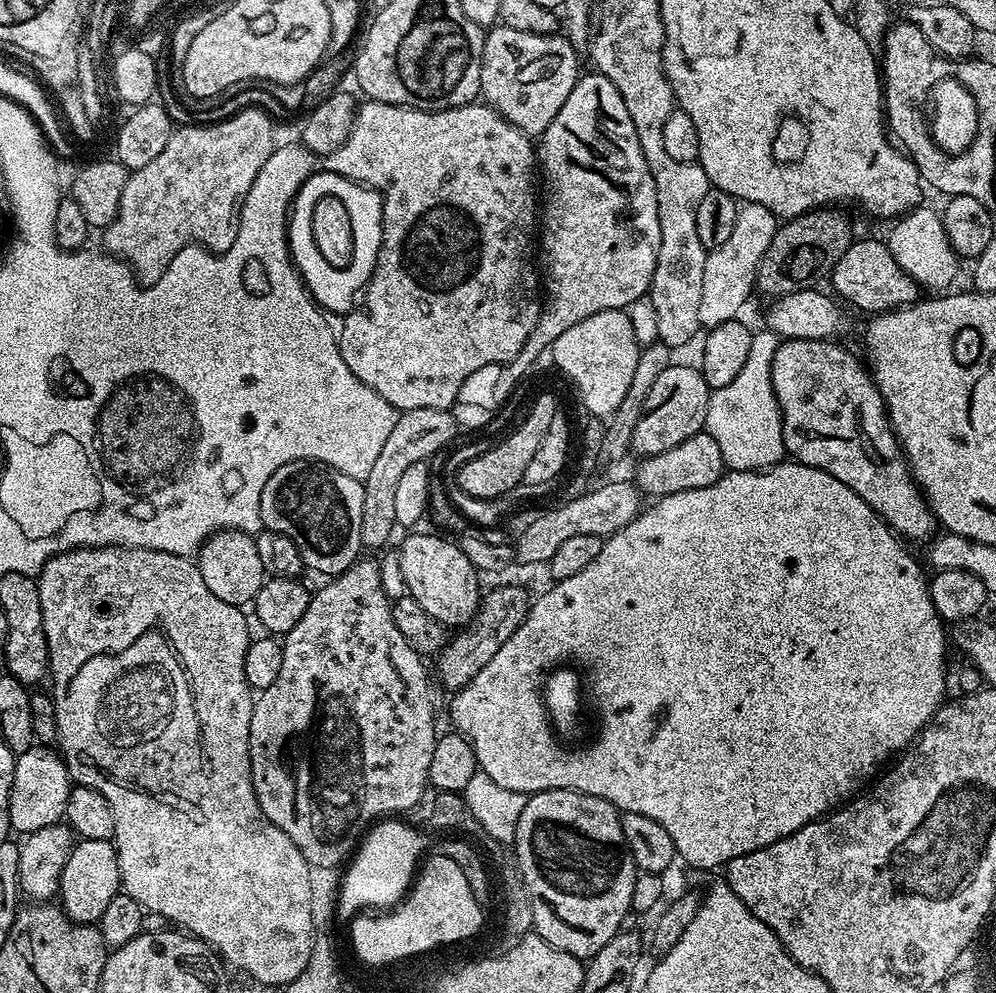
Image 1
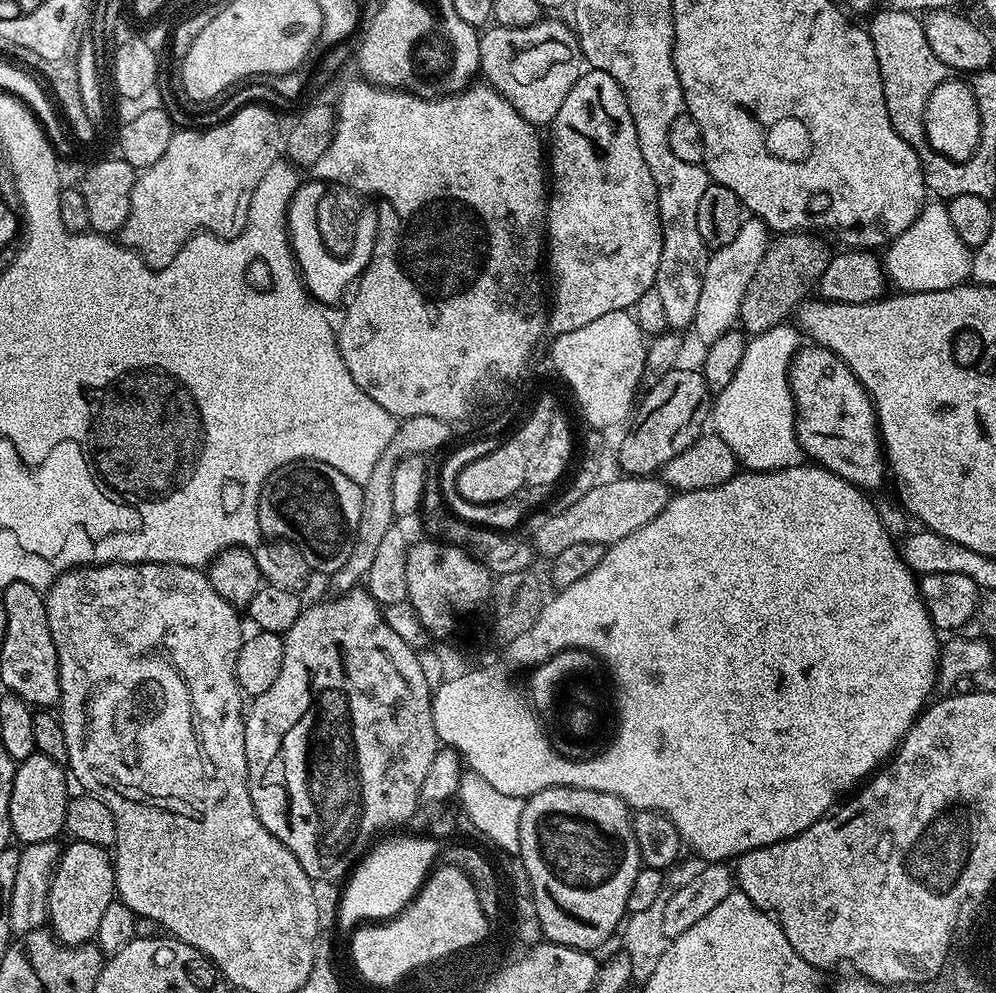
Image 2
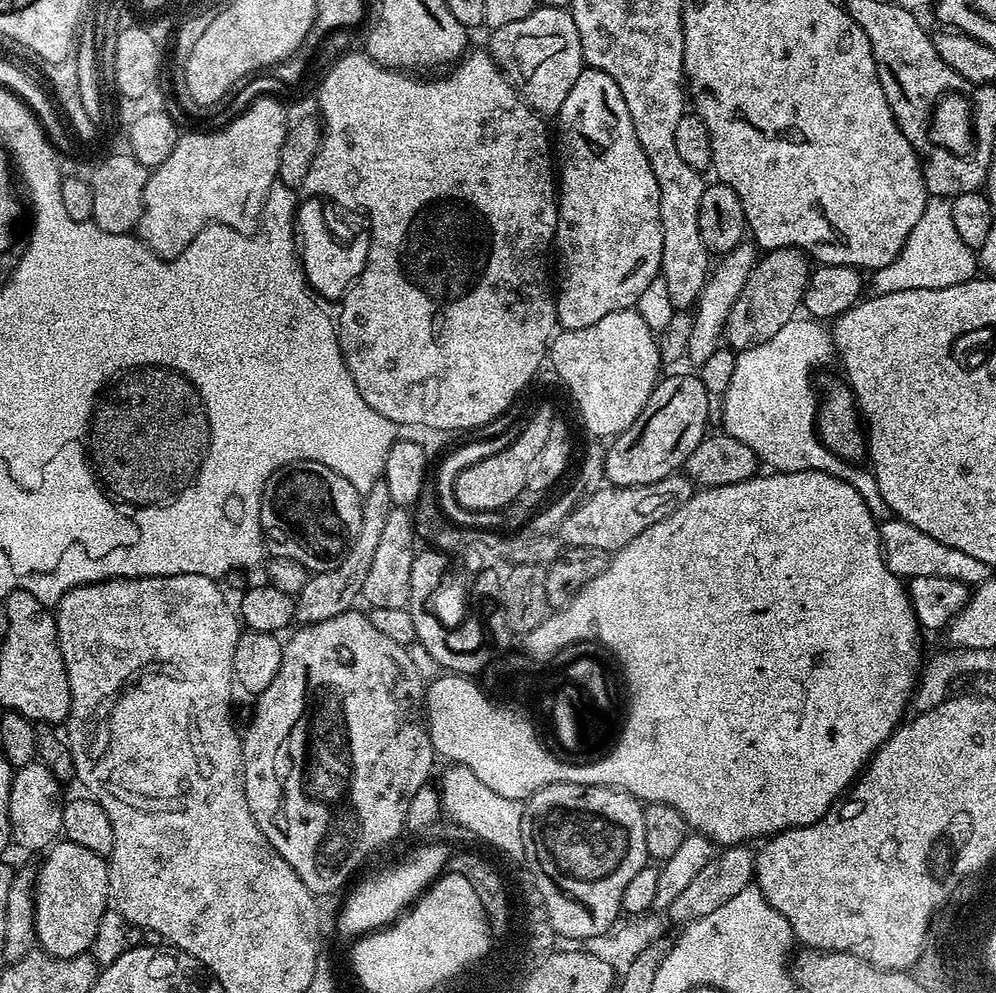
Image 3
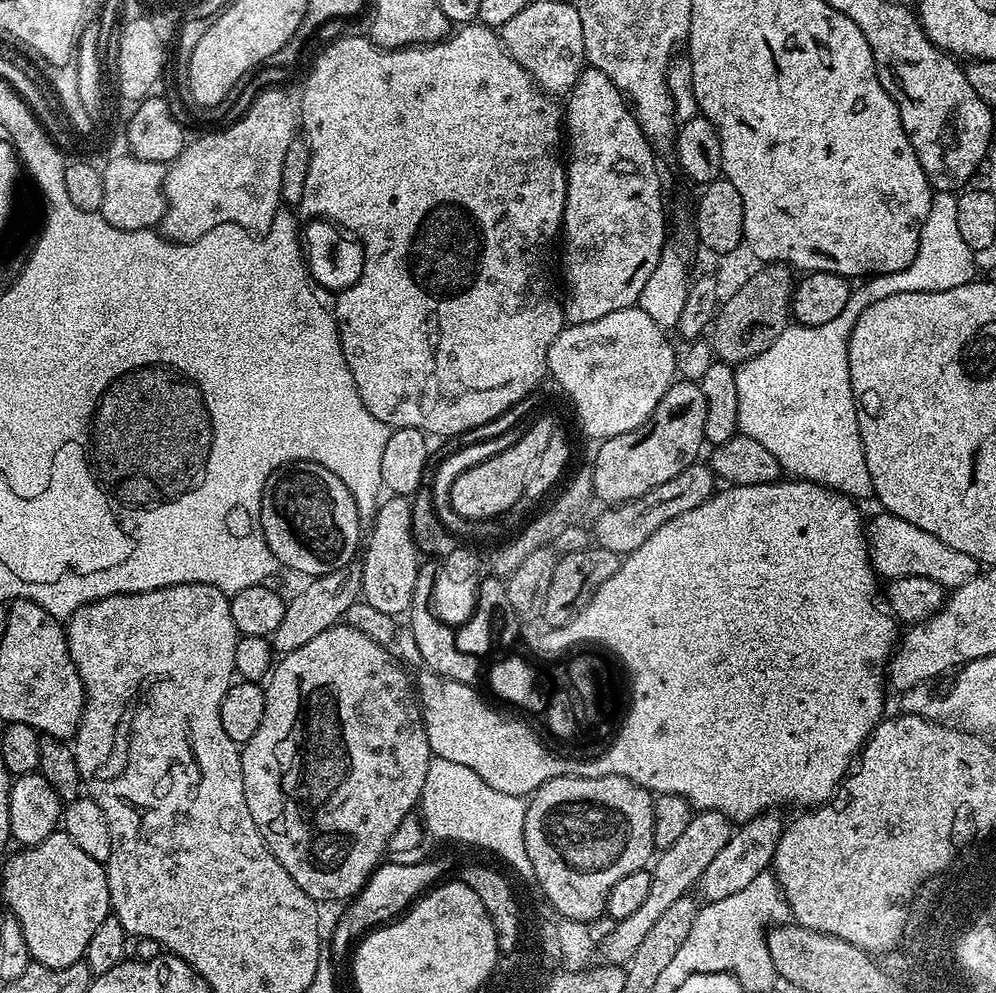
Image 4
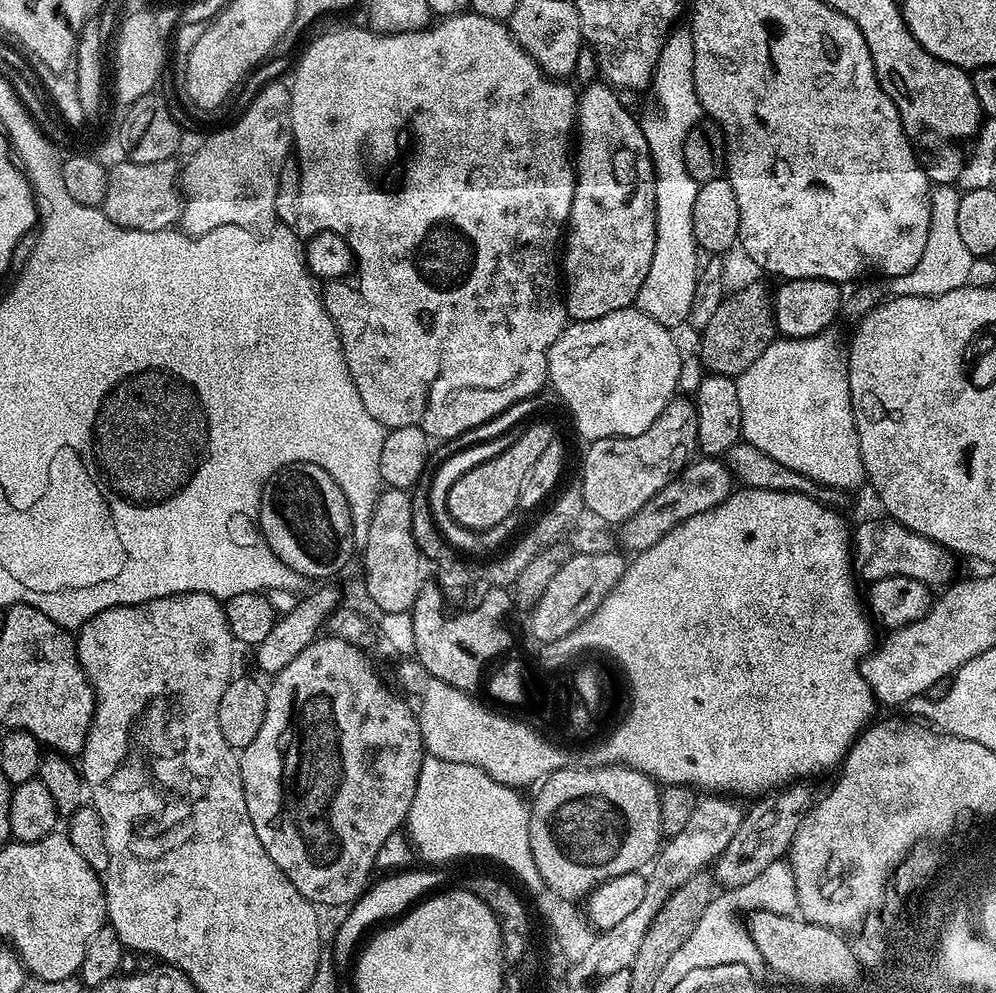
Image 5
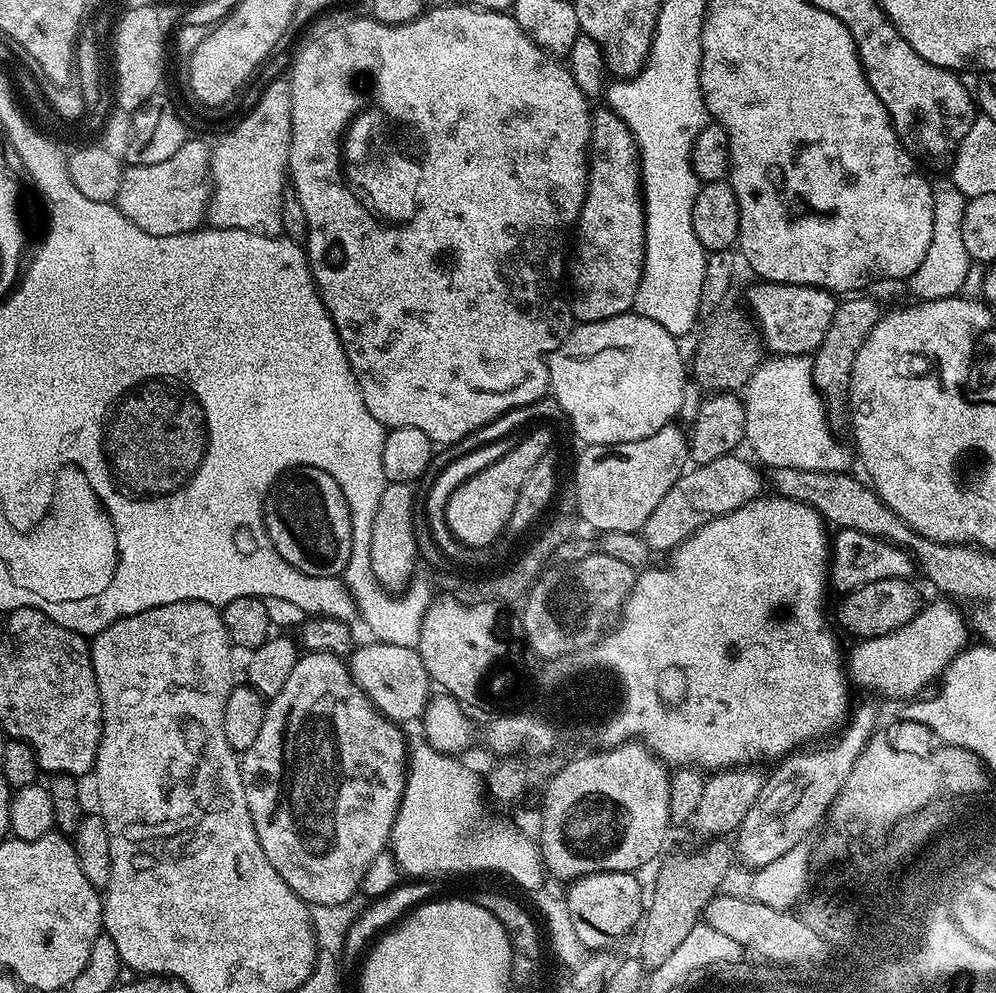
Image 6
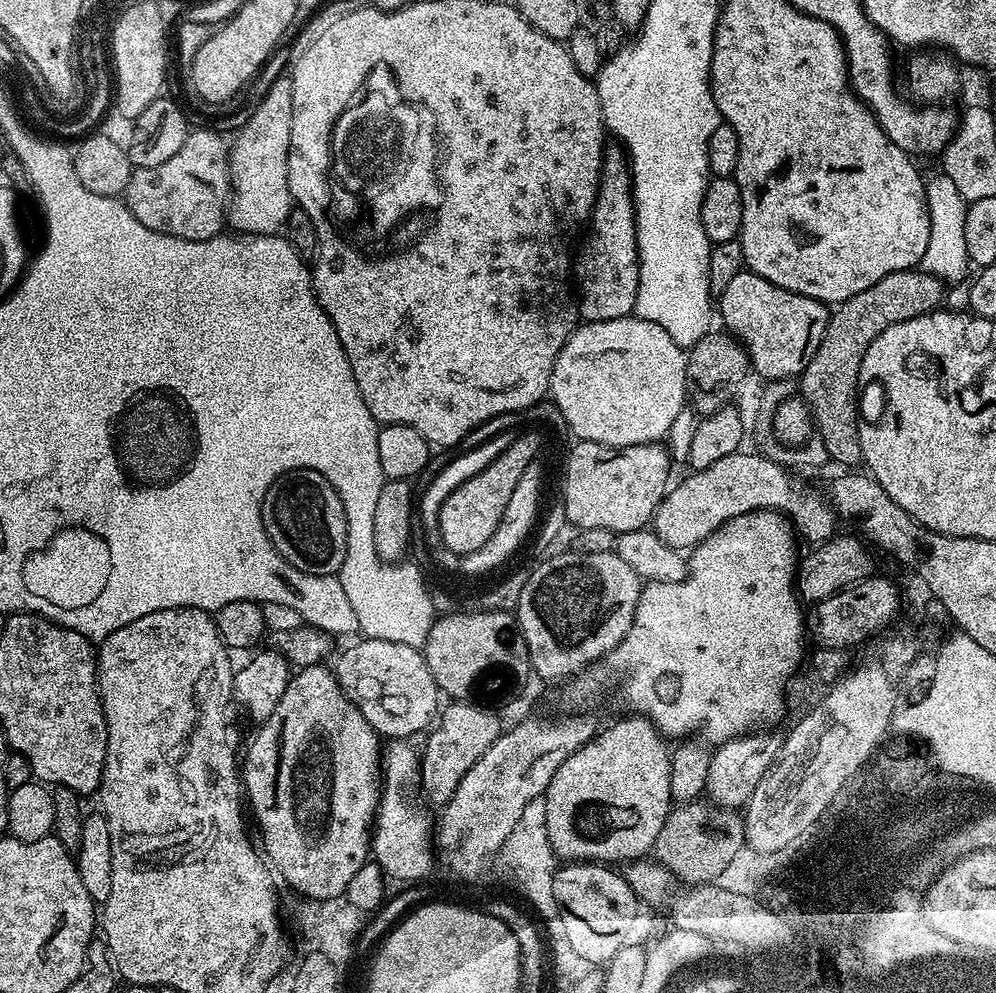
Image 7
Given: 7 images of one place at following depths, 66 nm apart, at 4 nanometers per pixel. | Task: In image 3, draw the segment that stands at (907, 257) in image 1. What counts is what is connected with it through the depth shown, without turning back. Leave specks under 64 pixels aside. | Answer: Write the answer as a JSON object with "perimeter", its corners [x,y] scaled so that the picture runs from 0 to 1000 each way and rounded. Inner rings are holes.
{"perimeter":[[[933,196],[930,203],[930,211],[926,211],[926,220],[922,220],[922,228],[918,228],[918,232],[914,232],[914,240],[910,240],[910,248],[906,248],[906,252],[902,256],[902,260],[898,260],[898,264],[894,264],[894,268],[886,268],[879,271],[874,275],[876,286],[873,282],[873,290],[877,295],[883,296],[886,294],[901,294],[902,292],[942,292],[946,288],[962,288],[969,286],[972,282],[977,281],[982,274],[982,258],[981,255],[974,248],[970,248],[970,244],[966,244],[965,238],[962,237],[962,232],[958,228],[958,211],[956,210],[955,200]]]}

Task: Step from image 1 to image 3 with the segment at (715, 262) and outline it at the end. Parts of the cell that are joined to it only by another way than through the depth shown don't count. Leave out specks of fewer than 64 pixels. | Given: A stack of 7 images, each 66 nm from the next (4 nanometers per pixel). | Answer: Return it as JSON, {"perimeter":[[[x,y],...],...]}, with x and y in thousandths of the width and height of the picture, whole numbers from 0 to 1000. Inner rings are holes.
{"perimeter":[[[745,244],[735,254],[728,255],[720,272],[712,277],[710,284],[703,294],[696,315],[693,334],[693,348],[691,349],[690,364],[696,366],[696,370],[702,371],[707,368],[710,361],[713,361],[719,350],[724,347],[728,324],[731,323],[733,311],[740,303],[745,289],[749,286],[753,272],[761,261],[761,254],[758,247],[753,244]]]}

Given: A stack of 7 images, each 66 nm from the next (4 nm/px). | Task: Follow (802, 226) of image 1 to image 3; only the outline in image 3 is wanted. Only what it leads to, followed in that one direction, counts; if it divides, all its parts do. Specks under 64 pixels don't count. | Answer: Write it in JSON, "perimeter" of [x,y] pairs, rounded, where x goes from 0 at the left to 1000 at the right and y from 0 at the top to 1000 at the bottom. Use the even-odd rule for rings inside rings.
{"perimeter":[[[776,250],[768,253],[753,272],[749,286],[745,289],[737,308],[733,311],[731,323],[728,324],[726,341],[730,349],[746,352],[761,348],[772,340],[777,340],[789,324],[800,317],[807,301],[807,293],[813,277],[813,262],[800,250]]]}

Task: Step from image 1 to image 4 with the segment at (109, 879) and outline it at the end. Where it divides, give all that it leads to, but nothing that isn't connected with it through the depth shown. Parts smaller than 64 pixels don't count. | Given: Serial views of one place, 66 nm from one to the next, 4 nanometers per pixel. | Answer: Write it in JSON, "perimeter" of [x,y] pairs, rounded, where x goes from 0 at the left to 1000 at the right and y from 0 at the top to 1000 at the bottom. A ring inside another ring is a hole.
{"perimeter":[[[63,836],[50,839],[40,850],[20,856],[5,872],[4,906],[8,909],[8,918],[20,930],[31,966],[47,975],[65,975],[81,970],[90,945],[94,945],[94,937],[102,933],[112,913],[105,871],[80,856]]]}

